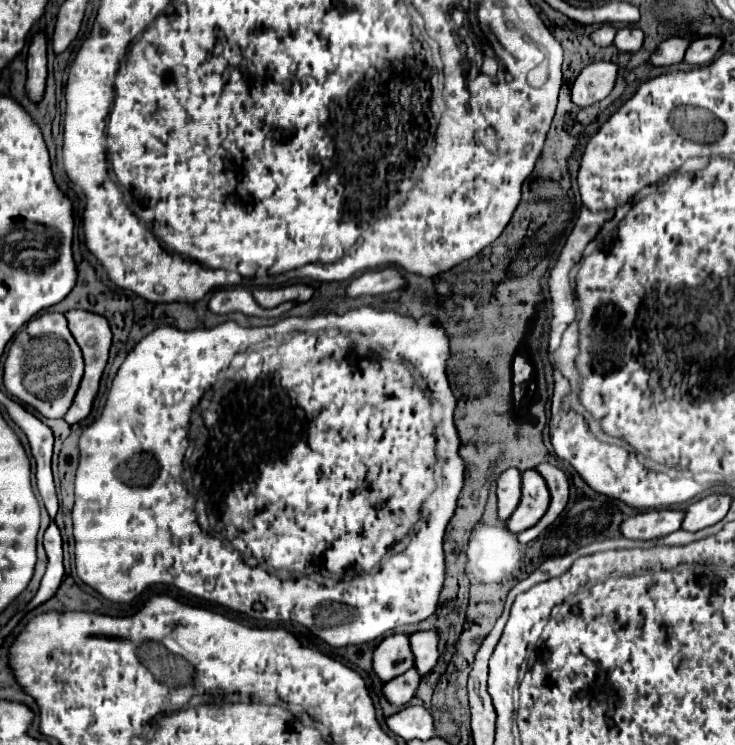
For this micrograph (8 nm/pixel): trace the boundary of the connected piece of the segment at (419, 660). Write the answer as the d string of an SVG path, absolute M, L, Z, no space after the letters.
M434 628L424 630L424 632L414 632L414 634L410 634L410 646L412 646L412 652L416 656L416 670L422 676L430 674L440 658L438 632Z

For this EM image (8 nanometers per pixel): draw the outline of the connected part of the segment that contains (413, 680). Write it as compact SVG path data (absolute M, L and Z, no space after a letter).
M408 670L406 674L398 676L396 680L390 680L384 684L384 696L396 706L406 706L414 698L420 680L422 680L422 676L418 672Z

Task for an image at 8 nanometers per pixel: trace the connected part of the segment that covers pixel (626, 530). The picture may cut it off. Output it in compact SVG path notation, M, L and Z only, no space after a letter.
M648 510L648 512L640 512L640 514L628 518L622 524L622 534L626 538L636 538L636 540L660 538L660 536L666 536L670 532L680 530L684 516L686 516L684 510Z

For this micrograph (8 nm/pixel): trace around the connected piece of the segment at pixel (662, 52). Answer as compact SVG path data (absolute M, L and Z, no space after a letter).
M670 36L650 56L650 64L654 64L654 66L670 66L670 64L682 62L684 60L684 52L688 50L688 44L690 44L690 38Z

